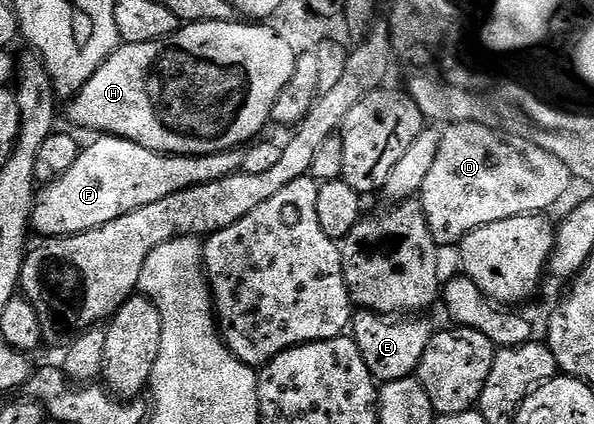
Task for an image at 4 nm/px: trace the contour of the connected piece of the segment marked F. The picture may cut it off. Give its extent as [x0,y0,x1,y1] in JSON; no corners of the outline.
[31,136,239,239]

